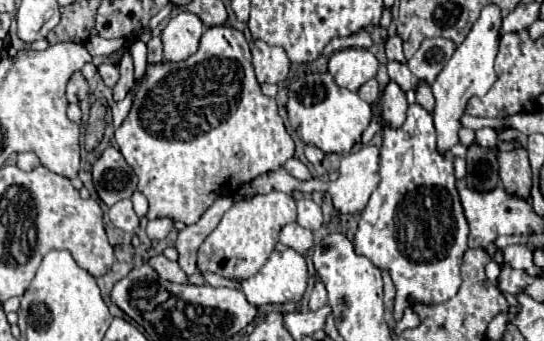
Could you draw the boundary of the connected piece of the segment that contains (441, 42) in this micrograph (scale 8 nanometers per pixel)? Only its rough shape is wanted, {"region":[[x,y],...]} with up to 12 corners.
{"region":[[427,38],[407,60],[413,76],[433,84],[455,52],[447,38]]}

